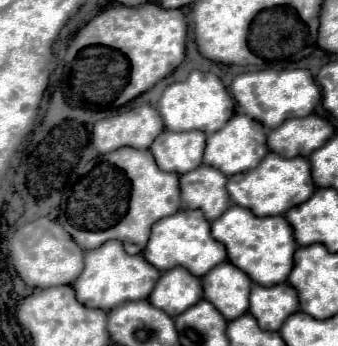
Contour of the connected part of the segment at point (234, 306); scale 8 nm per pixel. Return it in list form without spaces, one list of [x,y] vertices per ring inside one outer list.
[[[225,262],[201,278],[203,298],[209,300],[225,320],[235,320],[249,310],[251,280],[245,272]]]

